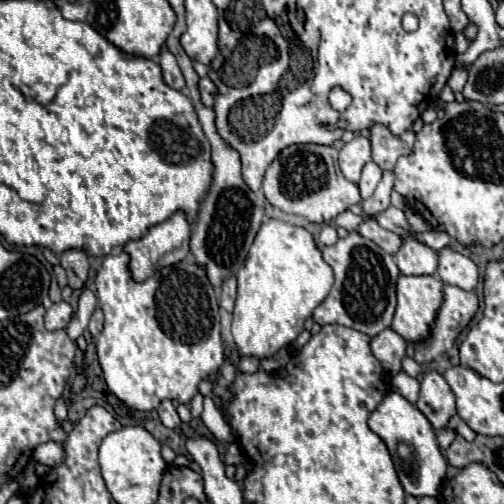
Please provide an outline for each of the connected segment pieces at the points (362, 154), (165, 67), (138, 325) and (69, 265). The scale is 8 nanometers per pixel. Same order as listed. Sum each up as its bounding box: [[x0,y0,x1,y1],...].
[[339,135,371,183],[159,51,185,89],[97,255,225,411],[61,249,89,289]]

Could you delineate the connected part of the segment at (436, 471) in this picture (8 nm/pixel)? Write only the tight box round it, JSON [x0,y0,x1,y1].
[369,391,447,497]

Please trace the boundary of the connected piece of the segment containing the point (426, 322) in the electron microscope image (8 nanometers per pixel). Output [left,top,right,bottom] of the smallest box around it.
[391,273,443,357]

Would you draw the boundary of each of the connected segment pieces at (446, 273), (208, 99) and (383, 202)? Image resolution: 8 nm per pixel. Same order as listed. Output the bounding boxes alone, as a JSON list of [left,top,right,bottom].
[[437,247,479,291],[197,77,217,107],[362,171,395,219]]

